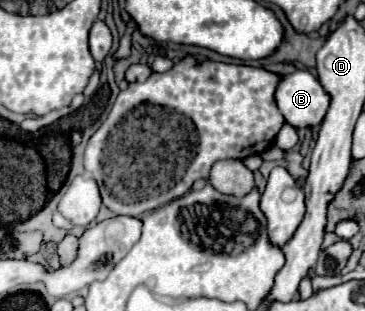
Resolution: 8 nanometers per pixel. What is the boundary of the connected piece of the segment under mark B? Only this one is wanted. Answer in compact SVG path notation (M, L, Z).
M297 70L281 78L277 86L277 106L295 128L311 128L323 122L329 108L329 94L307 70Z

